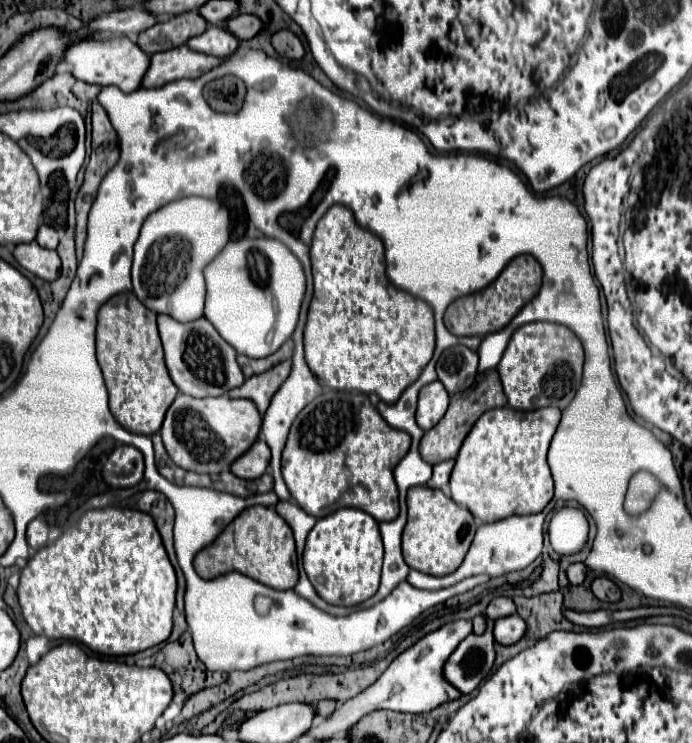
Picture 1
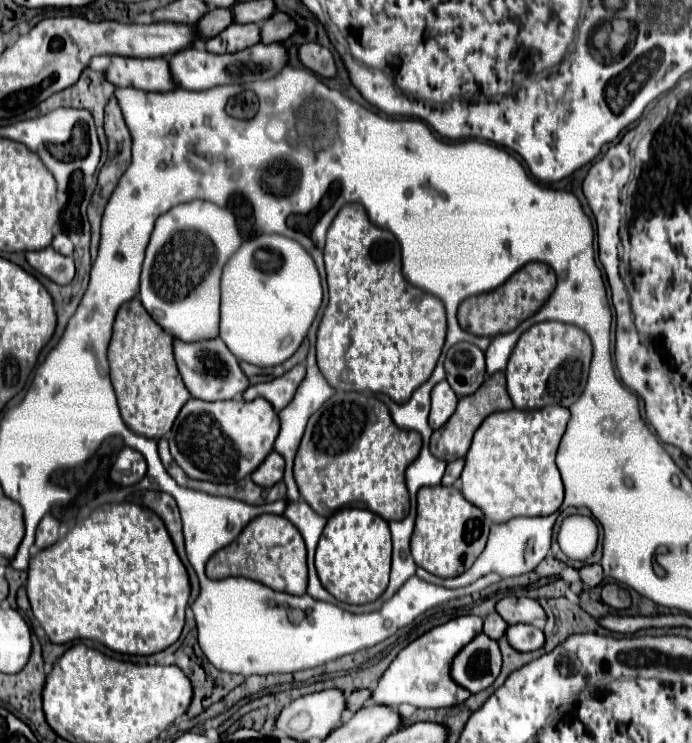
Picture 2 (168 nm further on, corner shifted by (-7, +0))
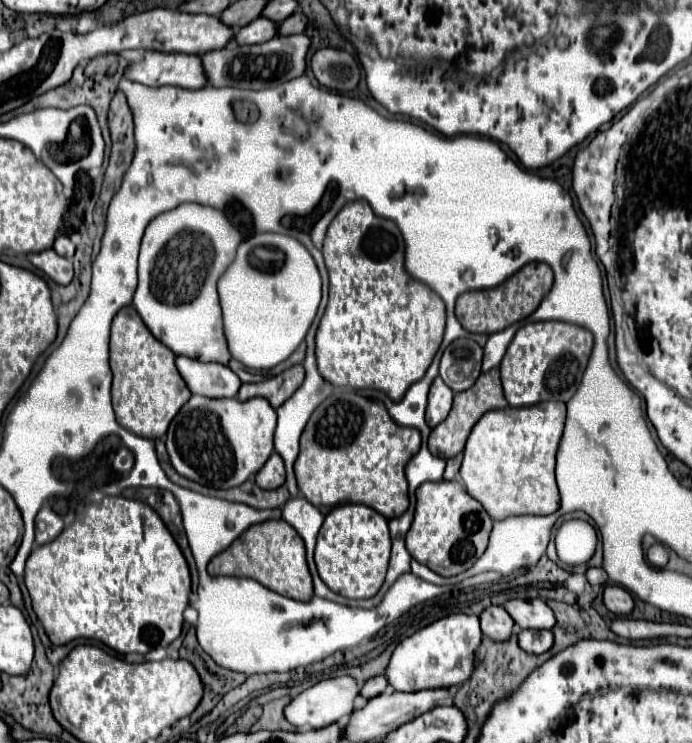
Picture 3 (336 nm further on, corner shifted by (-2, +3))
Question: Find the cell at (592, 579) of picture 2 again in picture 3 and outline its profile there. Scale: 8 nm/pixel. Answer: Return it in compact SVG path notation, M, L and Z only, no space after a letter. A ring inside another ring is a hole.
M589 567L587 569L587 581L595 587L595 589L601 589L607 585L607 573L603 569L597 569L597 567Z

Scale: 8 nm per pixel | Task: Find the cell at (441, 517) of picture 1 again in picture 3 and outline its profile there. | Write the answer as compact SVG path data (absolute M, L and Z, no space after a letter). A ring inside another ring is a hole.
M457 481L423 483L417 489L417 509L413 525L407 533L407 551L413 559L427 565L443 577L453 577L469 567L485 553L493 521L483 505L475 501Z

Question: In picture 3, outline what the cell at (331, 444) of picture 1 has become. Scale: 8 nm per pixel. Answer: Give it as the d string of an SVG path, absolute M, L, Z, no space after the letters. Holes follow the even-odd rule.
M335 391L327 401L315 409L311 421L307 423L301 435L301 451L295 461L295 475L299 491L319 509L329 509L343 503L361 503L371 509L377 509L383 517L393 519L399 517L409 507L407 495L407 479L405 479L405 465L409 459L419 451L421 435L417 429L399 427L387 413L381 401L373 401L361 397L357 393Z

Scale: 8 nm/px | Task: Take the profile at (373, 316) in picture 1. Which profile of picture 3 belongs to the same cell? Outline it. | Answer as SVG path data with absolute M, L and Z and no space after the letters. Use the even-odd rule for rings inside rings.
M359 199L359 201L353 201L353 203L347 203L339 213L337 217L331 221L329 229L327 229L327 237L325 237L325 245L323 245L323 257L325 257L325 265L327 265L327 271L329 271L329 303L327 303L327 309L325 309L325 315L319 323L319 329L317 329L317 365L319 365L319 373L335 387L343 387L343 385L349 385L353 389L379 389L383 393L387 393L393 401L399 401L405 391L417 383L419 379L423 379L425 371L429 369L439 345L441 345L441 339L443 339L443 331L445 331L445 303L437 297L437 293L433 293L427 285L419 283L417 279L413 279L407 271L405 271L405 265L403 265L403 257L405 257L405 243L403 243L403 237L401 237L401 231L397 229L397 225L389 219L383 219L383 217L377 217L373 213L373 209L369 207L367 201Z

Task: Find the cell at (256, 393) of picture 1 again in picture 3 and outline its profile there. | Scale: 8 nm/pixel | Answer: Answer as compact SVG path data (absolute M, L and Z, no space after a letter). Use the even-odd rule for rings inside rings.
M295 365L287 371L283 371L277 377L265 379L261 383L243 383L239 389L239 401L247 401L253 397L265 397L273 409L277 409L283 401L287 401L297 387L303 383L305 379L305 369L303 365Z

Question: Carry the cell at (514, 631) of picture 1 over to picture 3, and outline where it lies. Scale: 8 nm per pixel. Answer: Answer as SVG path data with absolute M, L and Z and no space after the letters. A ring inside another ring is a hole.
M523 629L519 633L519 647L527 653L535 653L541 655L545 651L549 651L553 647L553 633L551 631L531 631L531 629Z

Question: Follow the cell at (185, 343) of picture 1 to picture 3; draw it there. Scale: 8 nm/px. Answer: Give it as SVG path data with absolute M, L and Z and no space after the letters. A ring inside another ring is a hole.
M177 357L177 369L195 395L215 399L235 397L241 387L239 377L219 363L201 363L189 357Z

